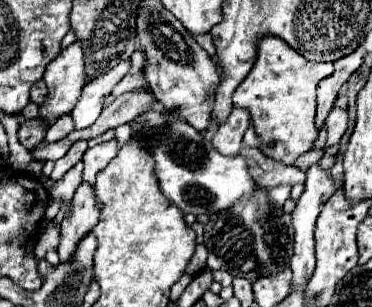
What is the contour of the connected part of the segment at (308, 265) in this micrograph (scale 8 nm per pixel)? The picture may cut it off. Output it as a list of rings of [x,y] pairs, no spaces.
[[[313,164],[307,170],[307,180],[305,180],[305,192],[301,194],[291,218],[293,218],[294,244],[293,256],[289,262],[293,272],[292,290],[297,288],[305,288],[316,268],[315,250],[313,250],[313,232],[315,232],[315,220],[319,218],[319,212],[323,208],[323,204],[335,194],[335,180],[331,176],[329,170],[321,170],[319,164]]]

